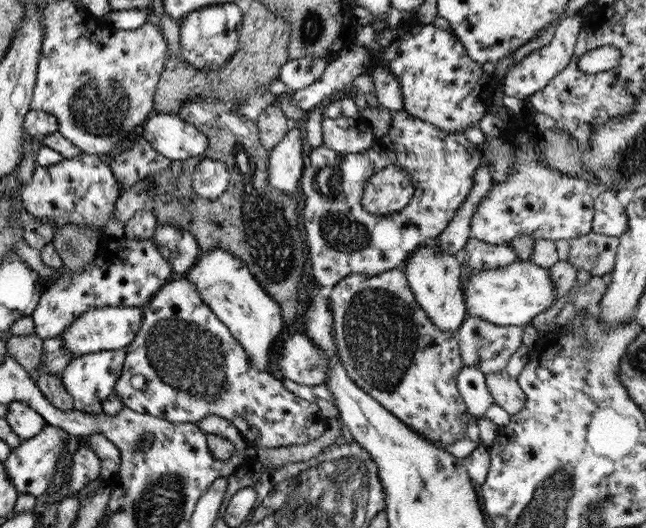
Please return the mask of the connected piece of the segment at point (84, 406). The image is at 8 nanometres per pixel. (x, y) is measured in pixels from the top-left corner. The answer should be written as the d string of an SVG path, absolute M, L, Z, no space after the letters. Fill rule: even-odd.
M126 349L104 350L97 353L83 354L73 359L61 373L62 384L72 395L74 409L86 411L92 415L100 414L102 402L111 392L114 392L116 382L122 375L126 361Z

